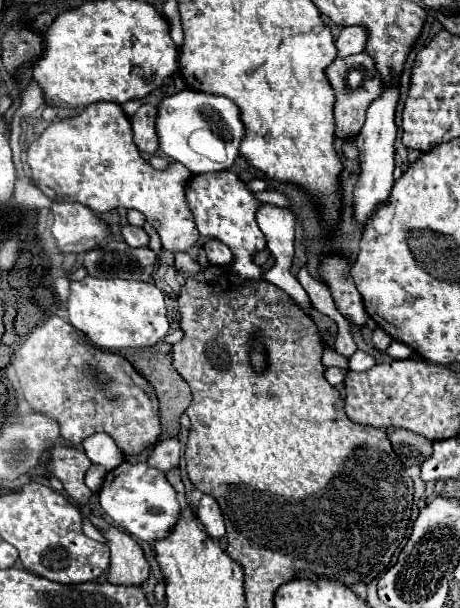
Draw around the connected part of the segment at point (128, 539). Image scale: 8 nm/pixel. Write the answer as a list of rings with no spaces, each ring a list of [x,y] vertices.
[[[79,503],[81,513],[91,519],[91,523],[103,533],[107,539],[107,545],[111,549],[111,563],[107,581],[113,585],[141,585],[149,577],[149,563],[143,555],[141,545],[127,533],[119,531],[117,527],[109,525],[103,519],[97,519],[91,515],[89,505]]]

